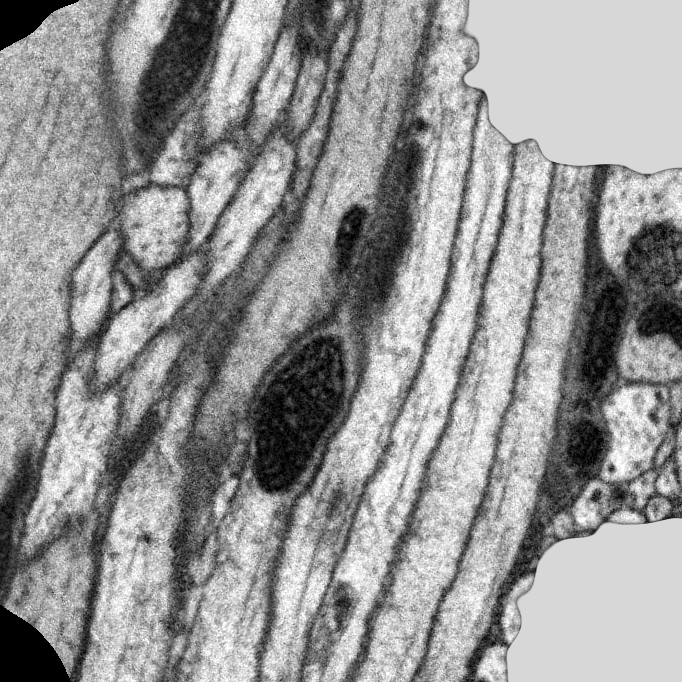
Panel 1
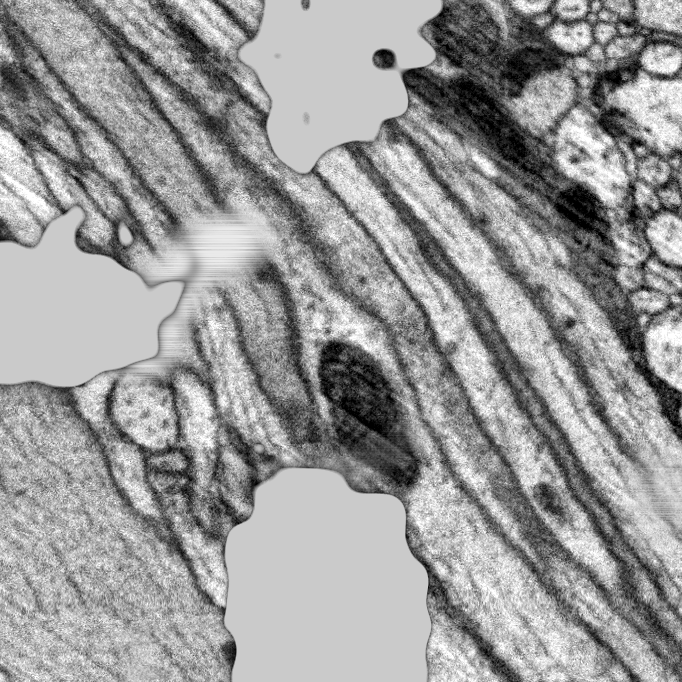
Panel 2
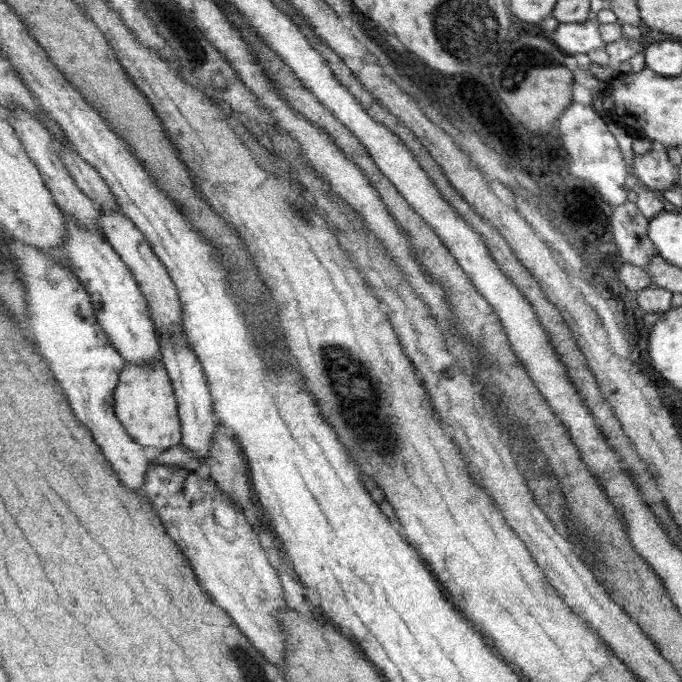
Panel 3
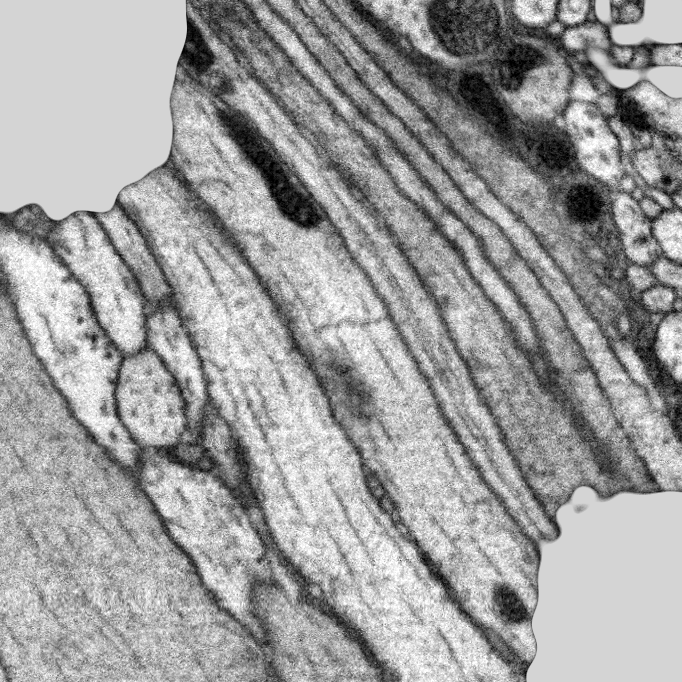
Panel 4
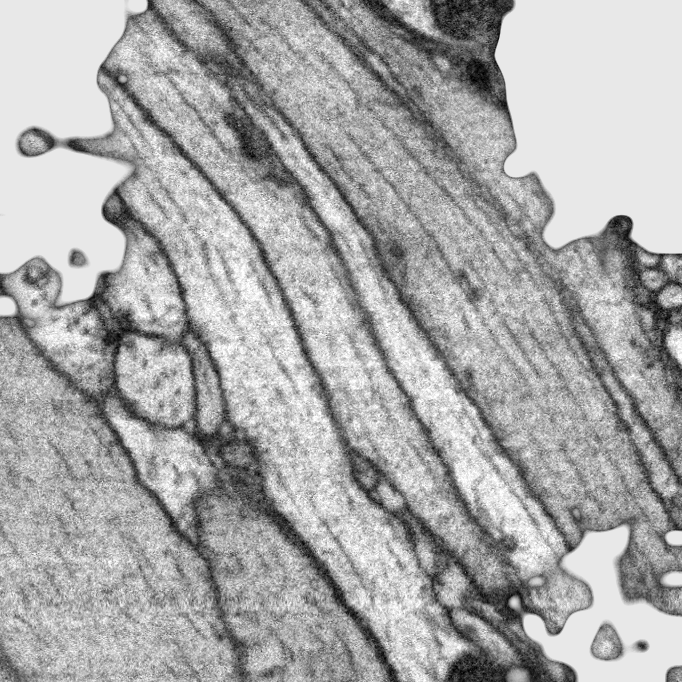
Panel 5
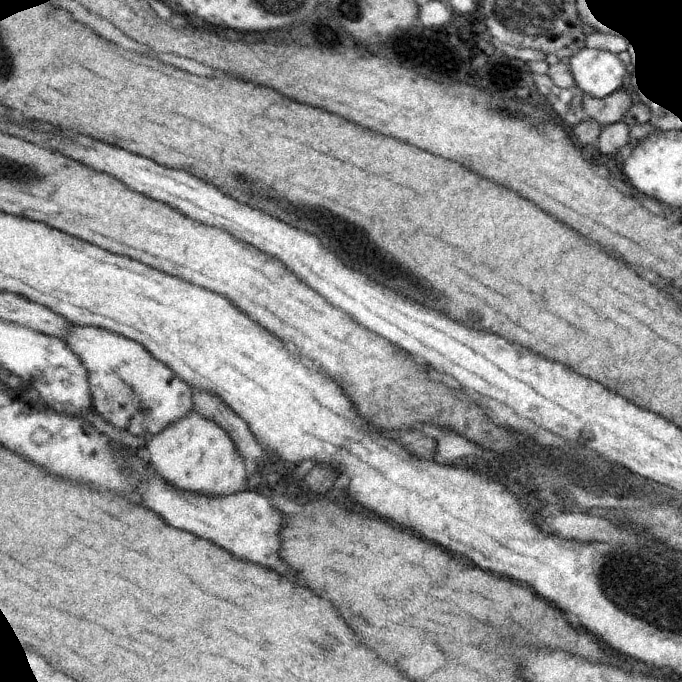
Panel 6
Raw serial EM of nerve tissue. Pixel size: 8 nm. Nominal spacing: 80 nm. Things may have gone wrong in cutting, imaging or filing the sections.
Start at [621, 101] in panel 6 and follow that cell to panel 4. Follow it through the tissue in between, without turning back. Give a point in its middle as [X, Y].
[667, 273]

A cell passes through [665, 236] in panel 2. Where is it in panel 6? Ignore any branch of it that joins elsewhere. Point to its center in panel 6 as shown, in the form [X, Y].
[599, 73]

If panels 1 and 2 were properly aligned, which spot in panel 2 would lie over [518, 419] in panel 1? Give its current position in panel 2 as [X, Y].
[511, 249]

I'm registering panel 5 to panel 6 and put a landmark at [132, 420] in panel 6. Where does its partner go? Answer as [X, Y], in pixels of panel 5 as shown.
[120, 307]

